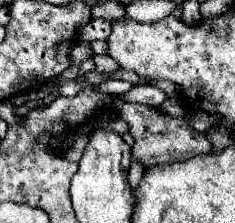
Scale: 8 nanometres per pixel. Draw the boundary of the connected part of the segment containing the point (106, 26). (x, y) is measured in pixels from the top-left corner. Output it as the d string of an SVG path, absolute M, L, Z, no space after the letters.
M92 19L88 25L80 27L78 37L82 41L94 41L94 39L108 39L112 32L112 22L106 19Z

